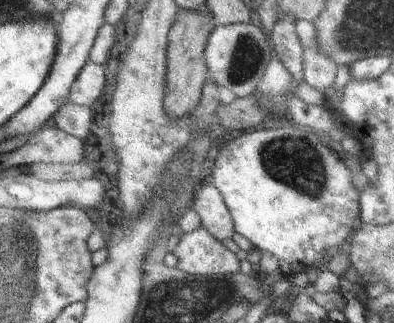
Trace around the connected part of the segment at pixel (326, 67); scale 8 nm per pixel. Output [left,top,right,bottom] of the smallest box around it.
[293,19,338,93]

